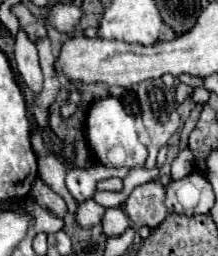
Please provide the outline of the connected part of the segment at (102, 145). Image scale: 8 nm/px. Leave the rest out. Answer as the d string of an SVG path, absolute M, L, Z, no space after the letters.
M105 96L89 108L87 114L87 138L89 146L105 166L125 166L125 168L135 168L143 166L147 160L147 148L139 142L137 132L135 132L135 120L129 116L121 102L113 96Z

